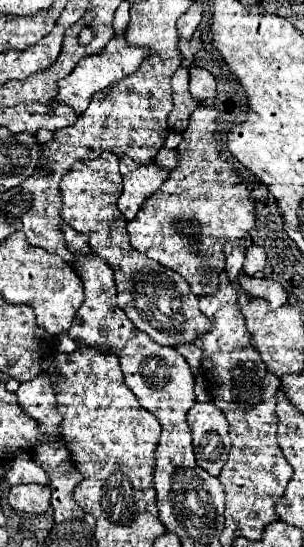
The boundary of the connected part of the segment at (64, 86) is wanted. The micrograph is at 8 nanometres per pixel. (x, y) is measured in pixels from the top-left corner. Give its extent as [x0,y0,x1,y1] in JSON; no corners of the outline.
[50,35,148,113]

